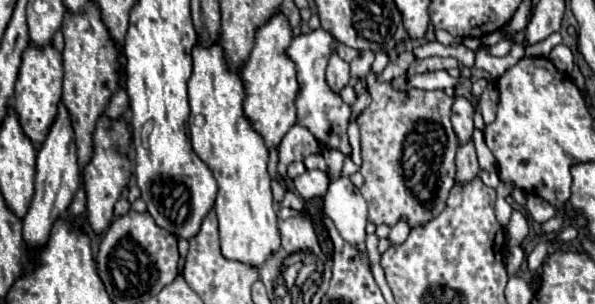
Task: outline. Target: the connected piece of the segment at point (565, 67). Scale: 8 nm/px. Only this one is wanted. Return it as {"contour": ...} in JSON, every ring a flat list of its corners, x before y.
{"contour":[[564,44,557,45,551,51,549,59,563,74,570,75,575,65,572,51]]}

